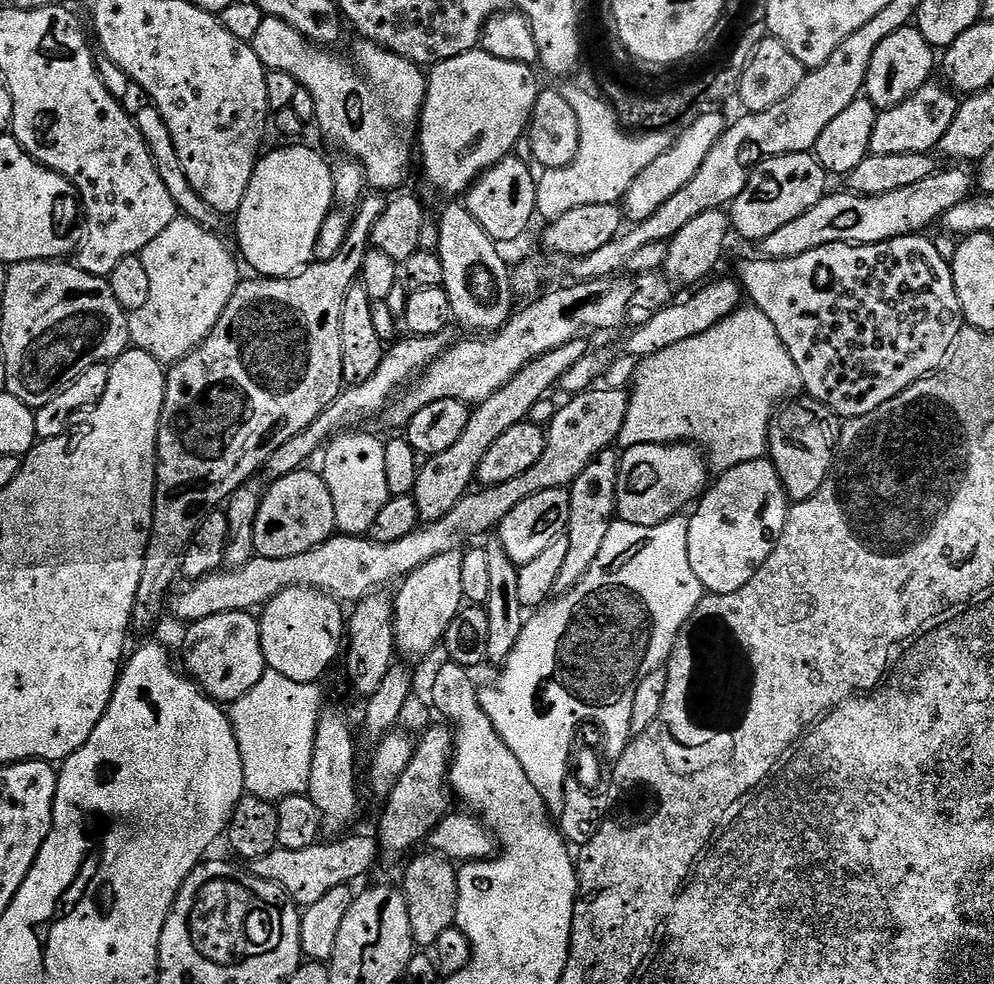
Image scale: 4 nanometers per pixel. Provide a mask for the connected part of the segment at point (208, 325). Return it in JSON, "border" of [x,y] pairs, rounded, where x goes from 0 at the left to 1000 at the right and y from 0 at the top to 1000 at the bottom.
{"border":[[[178,222],[140,258],[143,270],[147,270],[147,279],[151,283],[151,299],[143,315],[135,315],[130,320],[131,347],[166,372],[172,372],[177,367],[187,364],[213,338],[219,323],[223,323],[235,295],[241,290],[242,269],[235,256],[233,261],[232,254],[217,239],[214,233],[205,232],[199,226]]]}

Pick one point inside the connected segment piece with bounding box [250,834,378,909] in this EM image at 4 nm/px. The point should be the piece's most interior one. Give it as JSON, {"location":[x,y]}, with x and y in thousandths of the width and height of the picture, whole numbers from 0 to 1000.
{"location":[306,889]}

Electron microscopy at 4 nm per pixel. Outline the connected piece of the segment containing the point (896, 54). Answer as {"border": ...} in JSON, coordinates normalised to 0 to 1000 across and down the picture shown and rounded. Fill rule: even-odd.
{"border":[[[912,26],[895,35],[879,51],[868,90],[871,101],[883,112],[903,108],[908,102],[915,100],[915,96],[920,96],[929,85],[939,80],[938,68],[941,65],[943,68],[943,54],[934,45],[925,27]]]}

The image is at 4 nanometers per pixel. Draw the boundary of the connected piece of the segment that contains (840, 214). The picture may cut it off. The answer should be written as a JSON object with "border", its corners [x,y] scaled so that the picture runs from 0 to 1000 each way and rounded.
{"border":[[[958,169],[955,175],[943,173],[936,181],[928,181],[928,185],[920,185],[920,189],[907,189],[907,193],[895,193],[895,197],[886,199],[864,199],[856,193],[838,194],[831,197],[823,205],[823,209],[815,209],[807,222],[799,222],[799,226],[791,226],[784,234],[779,234],[767,246],[768,259],[778,264],[803,262],[803,258],[811,258],[811,254],[823,254],[823,250],[832,248],[882,248],[895,242],[916,240],[929,237],[938,227],[949,225],[950,218],[960,213],[968,204],[975,202],[980,195],[980,179],[977,174],[969,175],[969,170]]]}

